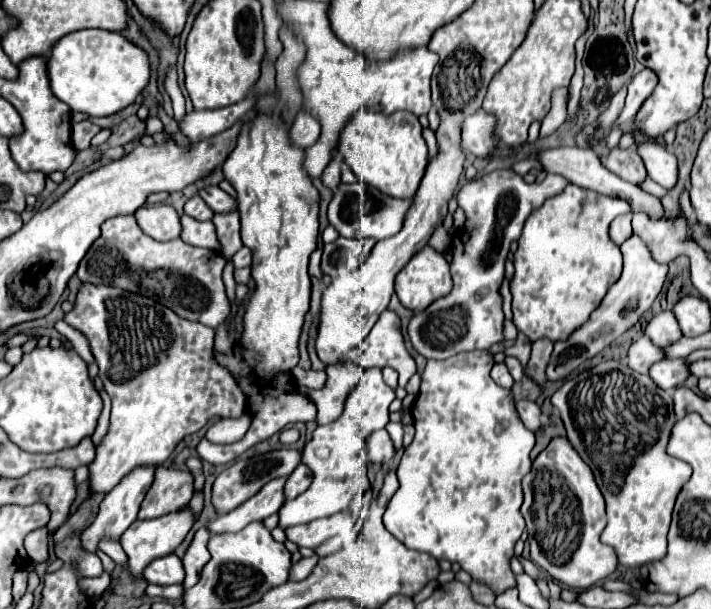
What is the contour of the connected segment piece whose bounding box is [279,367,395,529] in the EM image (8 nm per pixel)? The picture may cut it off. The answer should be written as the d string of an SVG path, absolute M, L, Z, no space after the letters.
M379 367L365 369L363 375L361 375L361 381L355 385L349 399L345 401L345 409L339 415L339 419L335 419L329 425L319 425L313 431L311 441L305 443L301 455L303 455L303 463L309 465L309 469L313 469L313 481L311 481L311 485L309 485L309 489L305 493L295 497L293 501L283 503L283 507L279 509L279 527L287 529L287 527L293 527L293 525L299 525L299 523L309 523L313 519L321 519L321 517L329 517L329 515L335 515L339 511L345 511L351 505L351 501L353 501L353 497L355 497L355 493L359 489L365 492L371 487L367 477L369 458L365 439L369 437L371 431L381 429L381 427L385 427L389 423L389 409L387 407L391 405L393 399L395 399L395 393L393 393L393 389L389 385L385 385L385 381L381 377L381 369Z

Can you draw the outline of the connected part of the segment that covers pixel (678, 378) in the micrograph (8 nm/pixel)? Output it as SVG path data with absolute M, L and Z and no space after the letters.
M663 359L663 361L657 361L651 365L649 369L649 377L655 381L657 387L661 389L675 389L677 385L683 385L685 379L689 377L689 367L685 365L685 361L669 361L669 359Z

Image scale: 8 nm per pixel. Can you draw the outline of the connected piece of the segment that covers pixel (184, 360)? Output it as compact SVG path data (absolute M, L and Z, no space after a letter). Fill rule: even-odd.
M83 285L75 309L65 315L65 321L79 329L91 345L91 353L99 365L99 379L109 393L113 407L109 417L109 429L99 445L95 445L95 459L89 469L89 493L109 493L125 475L137 467L155 467L169 459L177 443L185 435L199 431L213 417L241 417L245 411L245 397L233 383L229 371L213 361L213 337L215 331L195 321L177 317L161 303L125 293L123 289L103 285Z

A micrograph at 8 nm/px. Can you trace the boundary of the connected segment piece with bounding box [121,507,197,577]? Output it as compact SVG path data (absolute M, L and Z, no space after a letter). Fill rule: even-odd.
M191 507L169 513L159 518L151 519L151 521L135 521L123 535L121 535L121 547L129 557L127 569L135 575L141 577L145 565L149 565L149 561L157 559L157 557L165 557L169 553L175 551L175 547L185 539L185 535L189 533L189 529L195 523L195 513L191 511Z

